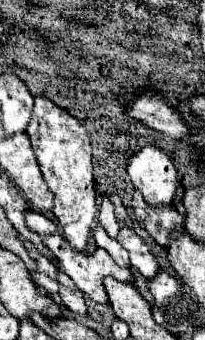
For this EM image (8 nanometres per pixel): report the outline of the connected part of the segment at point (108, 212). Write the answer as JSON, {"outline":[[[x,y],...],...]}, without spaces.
{"outline":[[[104,197],[102,203],[100,203],[98,221],[100,221],[100,225],[106,229],[106,233],[108,233],[110,237],[116,237],[116,235],[118,235],[120,225],[118,225],[118,221],[116,221],[116,217],[114,217],[114,205],[112,205],[112,201],[110,201],[108,197]]]}

